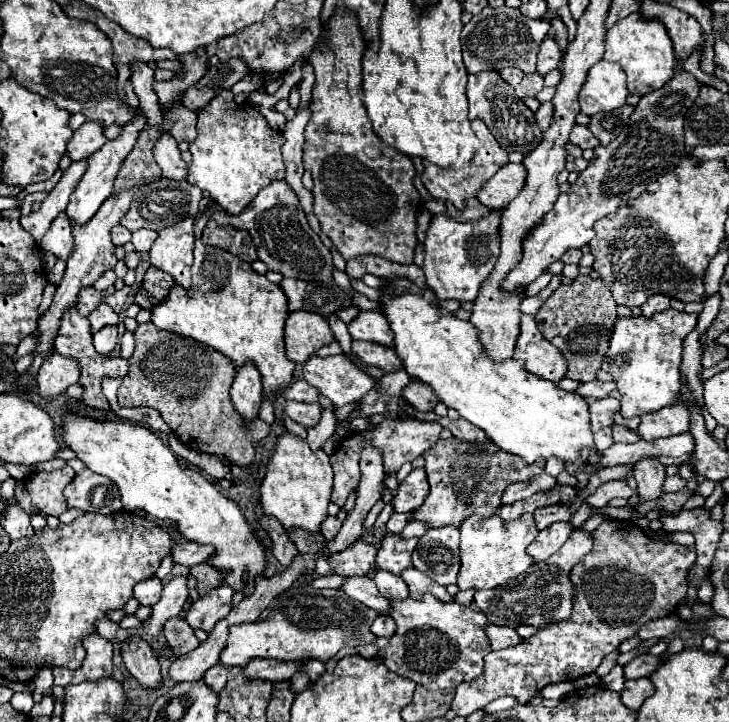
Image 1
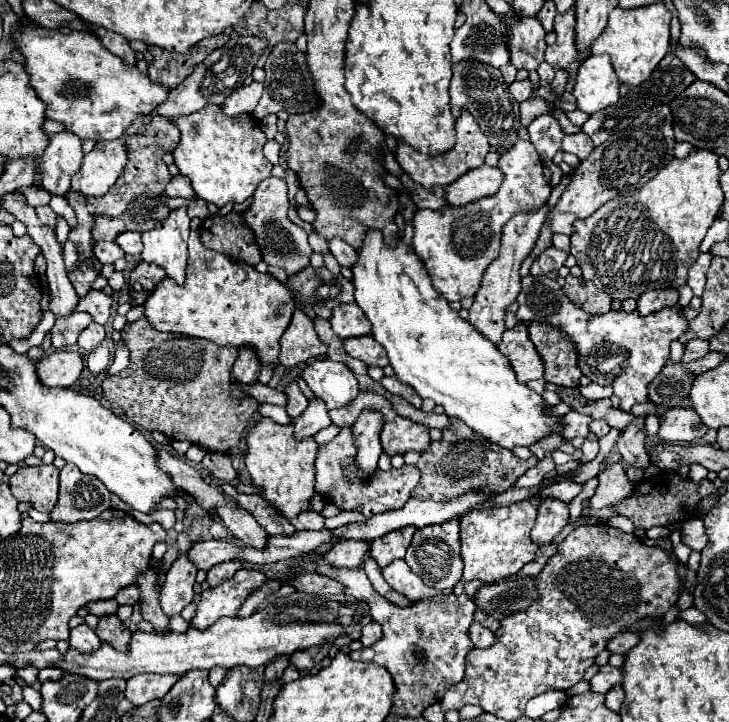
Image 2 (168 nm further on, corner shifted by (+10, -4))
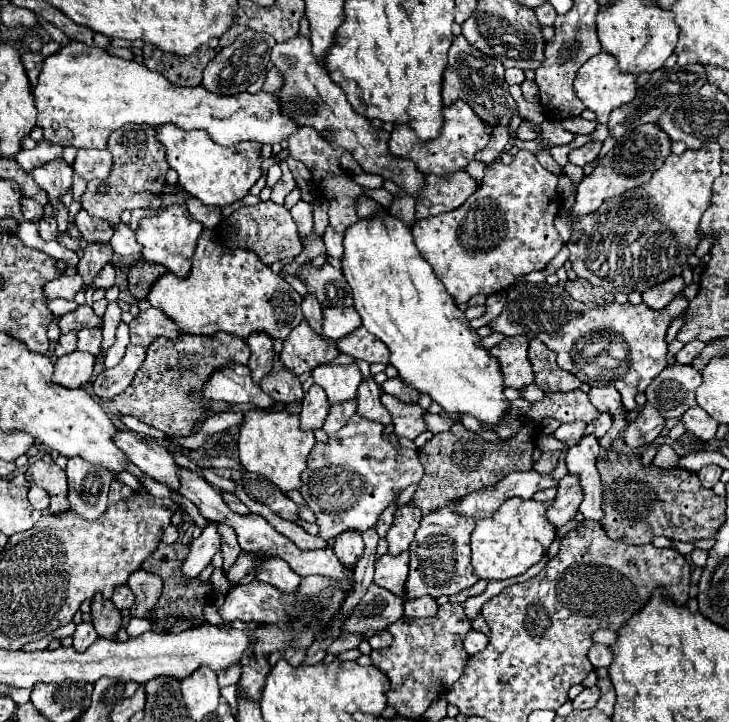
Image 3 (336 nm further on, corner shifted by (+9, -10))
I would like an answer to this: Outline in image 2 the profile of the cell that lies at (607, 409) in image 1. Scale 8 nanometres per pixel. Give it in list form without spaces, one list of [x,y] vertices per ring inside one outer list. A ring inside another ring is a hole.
[[[569,411],[569,413],[563,417],[563,421],[565,421],[565,429],[561,431],[561,435],[567,437],[567,439],[573,439],[573,437],[585,437],[585,435],[589,433],[591,417],[587,417],[587,415]]]

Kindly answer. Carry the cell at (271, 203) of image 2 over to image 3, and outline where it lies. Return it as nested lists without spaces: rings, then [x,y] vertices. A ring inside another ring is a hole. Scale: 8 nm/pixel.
[[[282,161],[280,167],[282,167],[282,177],[280,177],[280,181],[272,187],[272,201],[278,203],[278,205],[282,205],[282,203],[284,203],[284,197],[286,197],[286,195],[296,187],[294,177],[292,177],[288,165]]]

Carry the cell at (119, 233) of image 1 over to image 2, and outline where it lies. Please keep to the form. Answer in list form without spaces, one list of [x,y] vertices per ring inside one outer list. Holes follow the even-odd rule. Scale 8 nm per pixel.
[[[97,243],[95,247],[95,257],[103,263],[103,265],[113,265],[117,259],[121,259],[125,253],[119,249],[119,245],[113,243]]]

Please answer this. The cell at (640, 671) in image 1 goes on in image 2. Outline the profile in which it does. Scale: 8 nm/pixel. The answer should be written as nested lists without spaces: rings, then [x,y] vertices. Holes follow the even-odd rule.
[[[603,665],[599,673],[589,681],[591,691],[595,693],[607,693],[617,683],[621,683],[621,669],[611,667],[611,665]]]

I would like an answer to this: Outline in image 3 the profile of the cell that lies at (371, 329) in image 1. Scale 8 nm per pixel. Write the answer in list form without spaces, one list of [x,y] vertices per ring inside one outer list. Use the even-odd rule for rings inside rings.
[[[326,307],[324,309],[324,335],[330,339],[342,339],[350,331],[356,331],[362,327],[360,315],[354,311],[354,307]]]

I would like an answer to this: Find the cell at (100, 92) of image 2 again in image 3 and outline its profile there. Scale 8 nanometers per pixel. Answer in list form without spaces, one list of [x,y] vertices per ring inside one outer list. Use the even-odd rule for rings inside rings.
[[[68,41],[58,53],[44,59],[32,93],[44,139],[62,147],[106,149],[108,137],[124,123],[148,123],[154,127],[174,123],[186,131],[206,129],[218,145],[234,145],[238,141],[274,145],[296,131],[296,125],[280,115],[276,95],[260,91],[256,95],[224,97],[206,91],[202,85],[176,87],[162,73],[150,71],[142,63],[114,57],[104,49],[94,49],[80,41]]]

